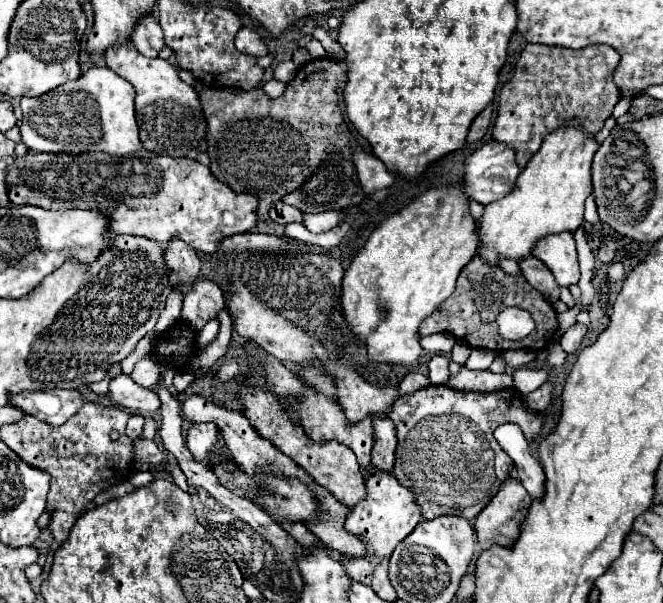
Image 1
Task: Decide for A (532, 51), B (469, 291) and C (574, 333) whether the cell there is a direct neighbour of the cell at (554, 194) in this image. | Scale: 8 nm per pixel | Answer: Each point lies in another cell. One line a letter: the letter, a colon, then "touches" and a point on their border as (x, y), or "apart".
A: touches (553, 130)
B: touches (486, 260)
C: apart

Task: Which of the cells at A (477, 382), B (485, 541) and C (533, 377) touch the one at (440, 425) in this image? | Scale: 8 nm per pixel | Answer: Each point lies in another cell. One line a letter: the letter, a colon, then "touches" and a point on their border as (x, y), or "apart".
A: touches (477, 390)
B: touches (490, 499)
C: touches (518, 391)

